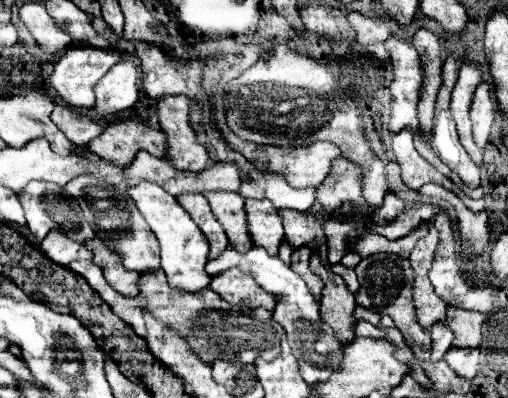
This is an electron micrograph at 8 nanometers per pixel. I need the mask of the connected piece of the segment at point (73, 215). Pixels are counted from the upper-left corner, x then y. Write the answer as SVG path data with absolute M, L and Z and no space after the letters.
M32 181L20 195L18 195L24 213L26 213L26 225L28 229L34 233L34 237L38 241L42 241L50 229L62 229L64 233L68 233L70 237L78 239L78 241L86 241L88 237L94 237L92 227L86 223L80 205L76 203L76 199L72 195L66 197L64 189L56 183L44 183L44 181Z

